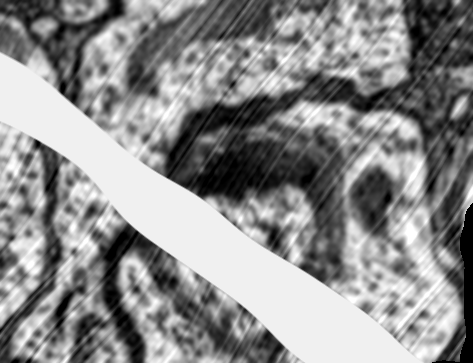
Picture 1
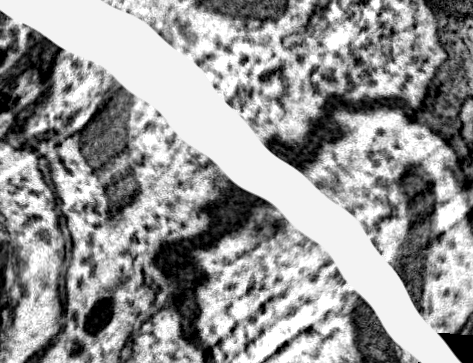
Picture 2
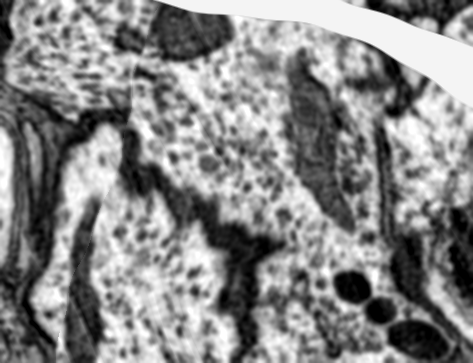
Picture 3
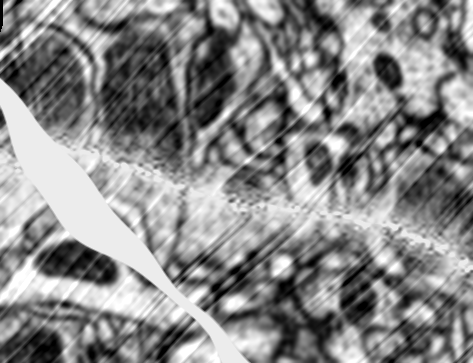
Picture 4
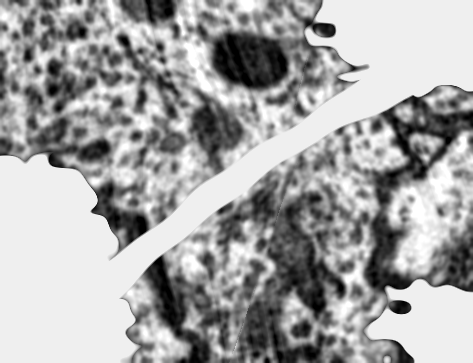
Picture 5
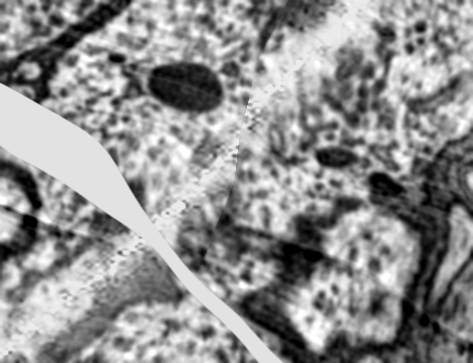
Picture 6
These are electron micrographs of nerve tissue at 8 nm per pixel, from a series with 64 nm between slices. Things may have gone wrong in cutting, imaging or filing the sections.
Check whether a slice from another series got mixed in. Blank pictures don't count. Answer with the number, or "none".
4

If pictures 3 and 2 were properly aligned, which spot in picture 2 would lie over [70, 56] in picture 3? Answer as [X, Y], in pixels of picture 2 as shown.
[377, 28]

